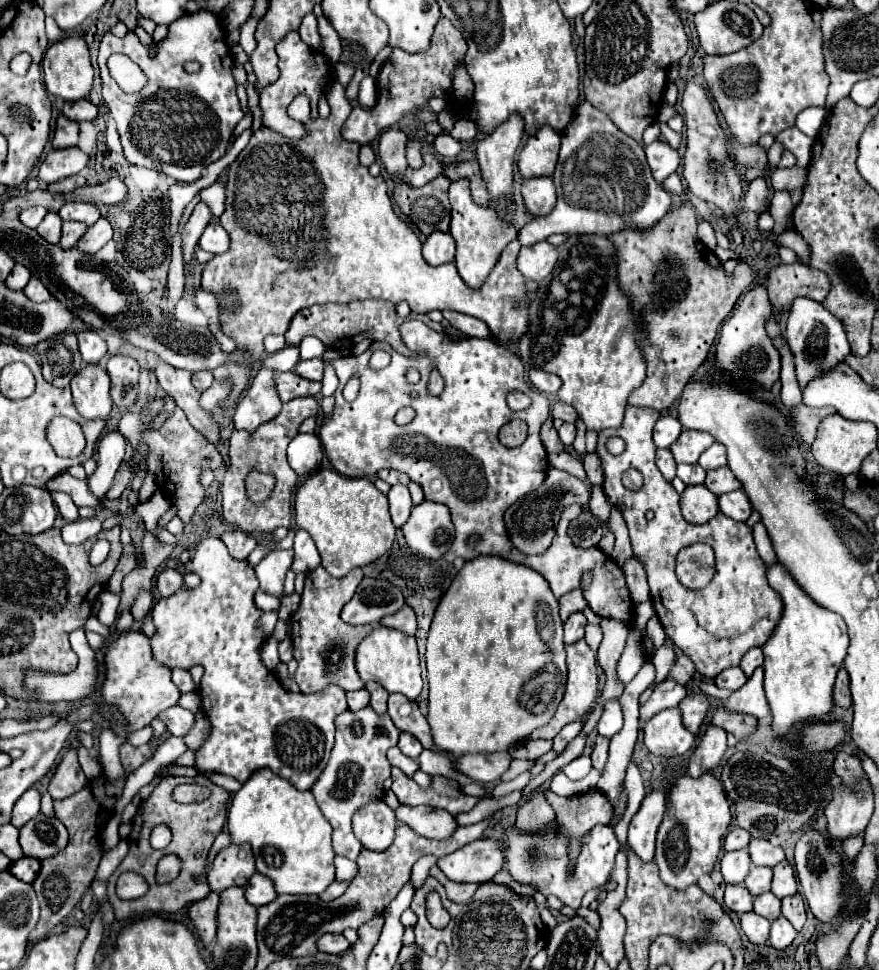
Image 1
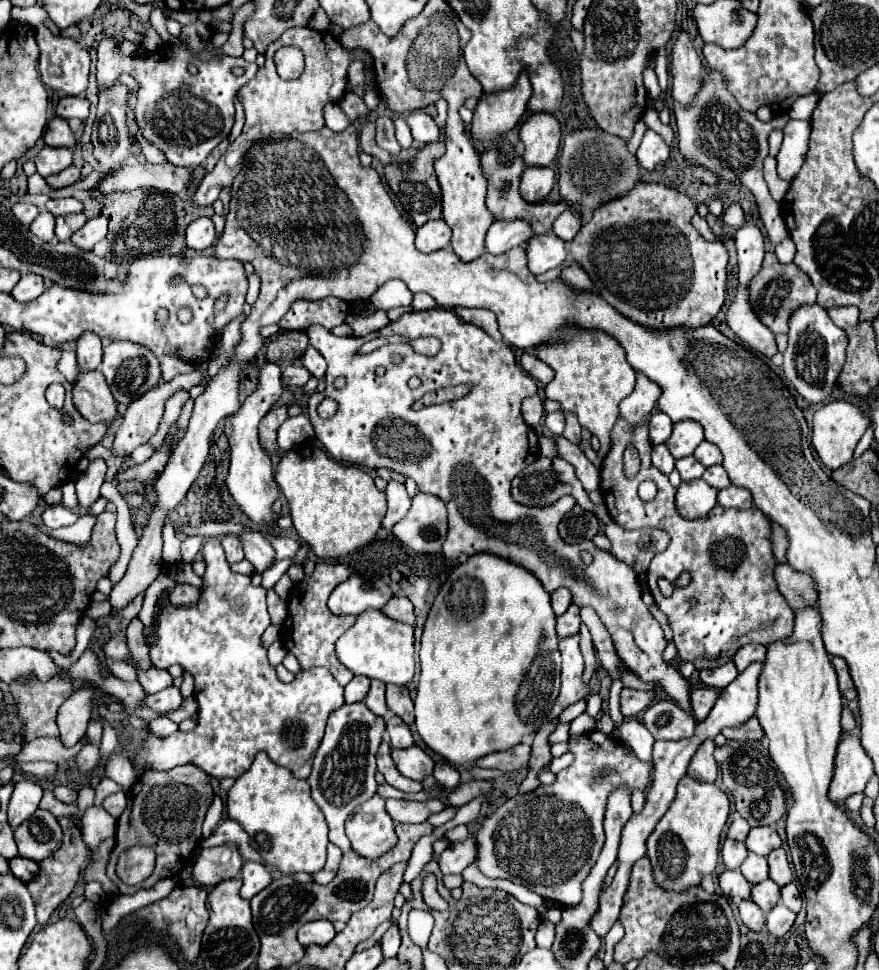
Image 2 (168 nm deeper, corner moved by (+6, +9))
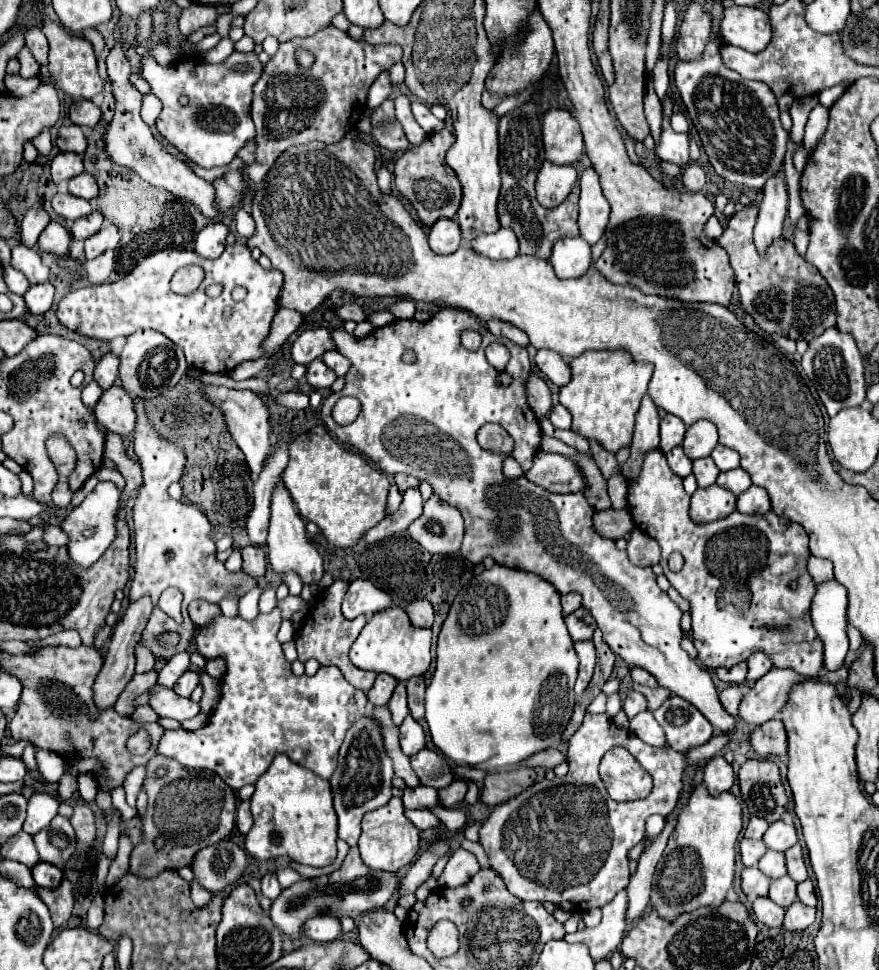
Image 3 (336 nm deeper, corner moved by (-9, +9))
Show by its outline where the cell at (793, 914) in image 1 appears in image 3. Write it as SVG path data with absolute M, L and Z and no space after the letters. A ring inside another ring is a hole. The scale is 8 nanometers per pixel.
M804 880L798 884L798 900L806 906L816 906L816 892L812 880Z

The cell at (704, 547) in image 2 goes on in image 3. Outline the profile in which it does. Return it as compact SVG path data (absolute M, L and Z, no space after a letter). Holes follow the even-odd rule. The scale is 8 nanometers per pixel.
M648 450L648 458L644 458L644 470L640 470L640 478L636 478L636 482L628 480L628 512L636 524L636 528L640 528L642 532L646 532L648 536L656 538L660 548L662 548L662 560L660 560L660 566L664 568L664 576L668 578L668 582L672 584L672 588L678 590L678 594L682 598L686 598L690 602L690 614L692 614L692 640L694 640L694 646L698 650L698 662L710 670L716 670L716 668L732 668L744 660L748 660L754 652L764 652L766 656L770 656L774 660L774 666L778 668L792 668L796 670L798 674L802 676L808 676L808 678L814 678L818 676L818 672L822 670L822 652L824 652L824 646L820 644L820 638L812 626L812 620L810 620L810 600L814 596L814 582L806 570L806 560L810 556L808 552L808 534L804 532L802 526L798 526L796 522L790 522L788 518L782 518L774 512L768 512L768 514L740 514L738 510L734 510L730 516L726 518L720 518L720 520L714 520L714 522L708 522L708 524L696 524L692 522L692 518L688 516L688 506L690 506L690 496L684 492L682 488L682 478L676 476L670 468L668 468L668 462L664 458L664 454L660 450ZM672 552L680 552L684 556L684 566L680 572L670 572L668 570L668 556Z

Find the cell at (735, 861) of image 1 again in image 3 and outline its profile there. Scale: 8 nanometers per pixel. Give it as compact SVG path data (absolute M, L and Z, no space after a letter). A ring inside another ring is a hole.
M750 838L740 840L740 858L744 866L756 866L766 850L768 848L760 840L750 840Z

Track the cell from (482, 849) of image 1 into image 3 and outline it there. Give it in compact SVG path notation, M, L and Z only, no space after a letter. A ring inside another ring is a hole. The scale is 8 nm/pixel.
M458 848L450 856L450 860L448 860L448 864L446 864L444 872L442 872L442 876L438 878L438 884L440 886L446 884L448 888L460 886L460 884L468 882L478 870L480 870L480 866L478 866L476 856L470 854L468 850L464 850L464 848Z

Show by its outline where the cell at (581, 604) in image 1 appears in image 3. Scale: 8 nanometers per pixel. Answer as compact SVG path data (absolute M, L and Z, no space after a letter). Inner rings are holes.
M572 592L572 594L564 594L564 596L562 596L562 610L564 610L564 616L572 614L572 612L578 610L580 606L582 606L582 598L580 598L580 594Z

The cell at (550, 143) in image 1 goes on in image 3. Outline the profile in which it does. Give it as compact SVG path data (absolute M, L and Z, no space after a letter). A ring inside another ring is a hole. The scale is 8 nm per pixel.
M552 108L542 118L546 158L554 164L574 164L582 158L584 142L576 118L568 110Z

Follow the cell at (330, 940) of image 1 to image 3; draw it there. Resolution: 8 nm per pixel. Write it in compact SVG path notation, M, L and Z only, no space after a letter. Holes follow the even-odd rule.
M318 916L312 918L304 924L304 934L314 940L314 942L332 942L338 936L342 936L342 926L340 920L330 918L330 916Z

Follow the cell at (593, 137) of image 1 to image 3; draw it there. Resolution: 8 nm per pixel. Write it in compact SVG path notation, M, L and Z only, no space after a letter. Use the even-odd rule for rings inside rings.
M500 228L496 234L482 234L480 238L472 240L470 246L488 258L502 258L502 260L512 260L518 256L520 244L518 238L512 230Z

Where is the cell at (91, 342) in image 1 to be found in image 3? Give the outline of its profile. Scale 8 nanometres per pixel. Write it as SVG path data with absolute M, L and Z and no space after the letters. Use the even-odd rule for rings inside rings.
M108 352L98 360L94 380L100 384L100 388L110 388L116 382L116 376L118 376L118 358L112 352Z

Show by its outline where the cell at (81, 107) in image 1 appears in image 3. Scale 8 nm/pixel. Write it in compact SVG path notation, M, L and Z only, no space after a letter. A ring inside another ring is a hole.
M78 100L78 102L74 102L70 106L68 116L78 126L90 126L90 128L94 128L100 122L102 112L100 112L100 108L94 102L90 102L90 100Z

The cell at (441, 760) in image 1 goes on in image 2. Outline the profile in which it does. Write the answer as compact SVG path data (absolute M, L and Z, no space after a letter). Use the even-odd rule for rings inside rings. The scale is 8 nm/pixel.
M439 762L439 764L435 766L433 776L435 776L437 782L443 784L447 790L457 788L457 784L459 784L459 772L457 772L453 766L449 766L449 764L441 764L441 762Z

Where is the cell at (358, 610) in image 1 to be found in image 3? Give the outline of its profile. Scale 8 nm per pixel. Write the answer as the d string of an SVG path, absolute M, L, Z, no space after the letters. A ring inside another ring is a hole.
M354 580L344 596L344 602L342 602L342 614L352 620L360 614L364 616L372 616L380 610L386 610L392 606L392 598L376 588L372 582L368 580Z

